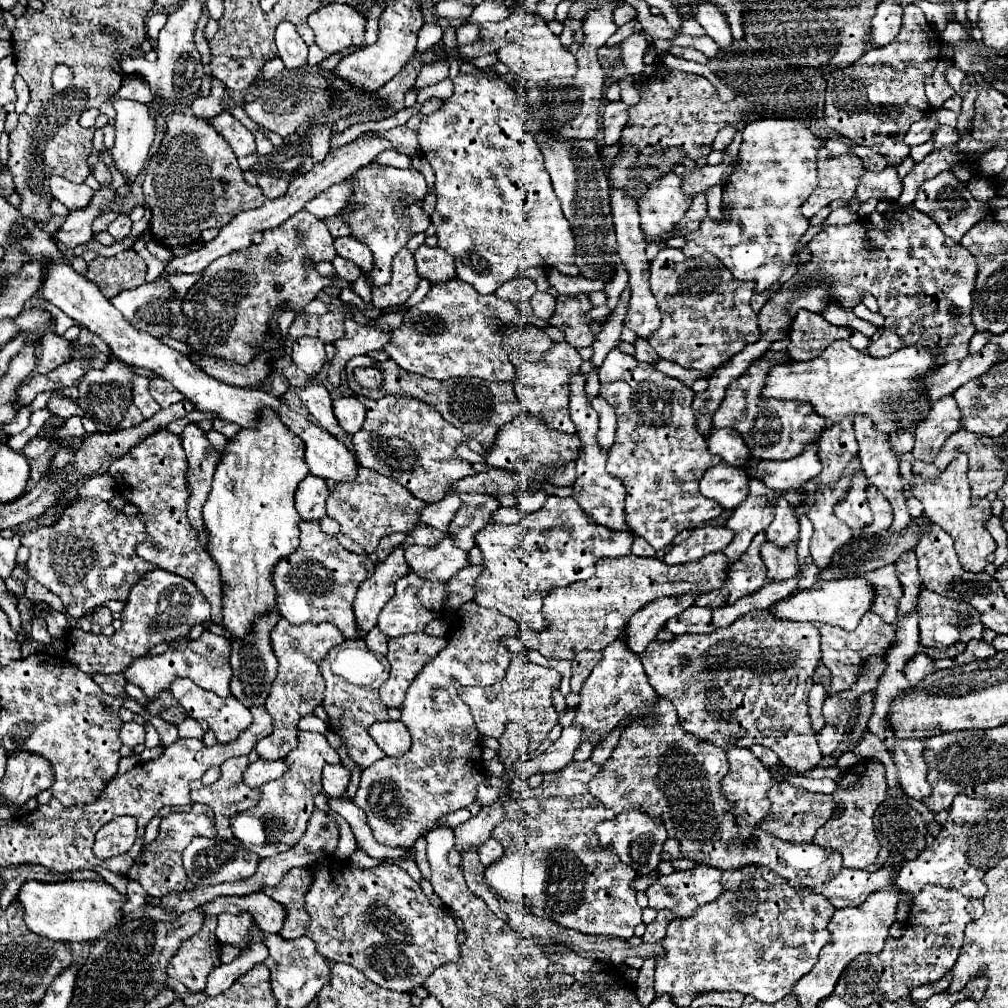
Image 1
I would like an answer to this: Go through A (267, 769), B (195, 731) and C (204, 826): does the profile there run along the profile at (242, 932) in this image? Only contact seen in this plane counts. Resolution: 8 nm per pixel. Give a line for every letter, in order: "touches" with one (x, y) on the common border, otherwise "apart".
A: apart
B: apart
C: apart

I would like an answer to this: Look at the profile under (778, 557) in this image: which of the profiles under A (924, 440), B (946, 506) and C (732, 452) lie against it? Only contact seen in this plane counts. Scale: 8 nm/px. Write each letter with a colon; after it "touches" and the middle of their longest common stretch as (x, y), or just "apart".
A: apart
B: apart
C: apart

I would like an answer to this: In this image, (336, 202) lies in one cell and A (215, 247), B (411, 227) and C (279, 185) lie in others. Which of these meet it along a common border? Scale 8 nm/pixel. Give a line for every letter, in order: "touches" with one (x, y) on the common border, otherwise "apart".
A: touches (327, 187)
B: touches (353, 190)
C: apart

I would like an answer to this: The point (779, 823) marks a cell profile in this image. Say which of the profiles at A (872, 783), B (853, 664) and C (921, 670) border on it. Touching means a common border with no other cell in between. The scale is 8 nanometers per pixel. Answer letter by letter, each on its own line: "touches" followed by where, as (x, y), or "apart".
A: touches (820, 826)
B: apart
C: apart

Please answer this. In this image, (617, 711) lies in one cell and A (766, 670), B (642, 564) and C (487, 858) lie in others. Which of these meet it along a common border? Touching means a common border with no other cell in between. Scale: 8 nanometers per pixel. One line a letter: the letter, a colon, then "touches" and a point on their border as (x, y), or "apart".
A: touches (647, 677)
B: touches (611, 642)
C: apart

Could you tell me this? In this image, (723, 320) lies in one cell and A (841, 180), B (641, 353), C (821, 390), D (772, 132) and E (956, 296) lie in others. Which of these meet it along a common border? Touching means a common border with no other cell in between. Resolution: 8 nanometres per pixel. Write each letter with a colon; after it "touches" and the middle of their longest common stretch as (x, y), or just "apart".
A: apart
B: touches (655, 350)
C: apart
D: touches (721, 265)
E: touches (744, 347)

